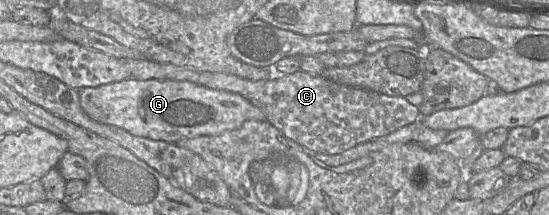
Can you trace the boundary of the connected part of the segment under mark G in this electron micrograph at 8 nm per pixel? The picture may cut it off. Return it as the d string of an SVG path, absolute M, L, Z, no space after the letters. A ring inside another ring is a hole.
M123 80L78 90L80 106L95 122L139 137L173 142L199 136L215 136L238 129L248 120L266 120L264 112L242 96L212 90L188 81Z

